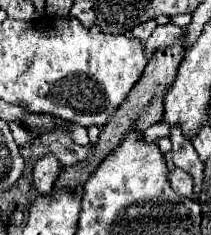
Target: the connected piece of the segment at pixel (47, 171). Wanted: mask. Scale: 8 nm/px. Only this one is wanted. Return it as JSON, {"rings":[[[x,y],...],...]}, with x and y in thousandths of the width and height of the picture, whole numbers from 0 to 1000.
{"rings":[[[209,660],[190,685],[161,694],[152,719],[152,770],[180,821],[237,821],[246,787],[265,770],[265,745],[284,745],[284,694],[265,660]]]}

